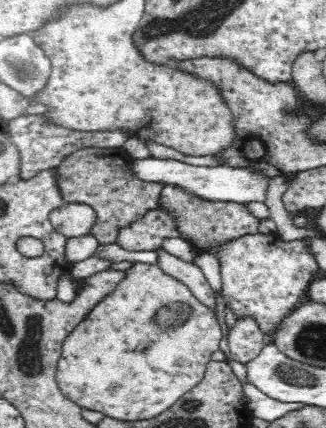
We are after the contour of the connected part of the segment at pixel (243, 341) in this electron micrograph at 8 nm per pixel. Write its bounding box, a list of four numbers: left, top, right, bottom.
[228,317,264,364]

